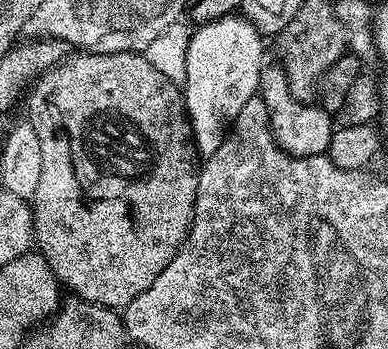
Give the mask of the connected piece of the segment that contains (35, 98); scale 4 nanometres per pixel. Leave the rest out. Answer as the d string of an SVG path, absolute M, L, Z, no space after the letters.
M89 52L73 56L42 73L34 81L35 89L27 100L27 112L31 115L28 116L29 122L33 130L37 130L37 138L41 141L41 179L37 194L33 197L35 239L38 251L43 253L45 262L49 262L60 285L67 287L68 284L78 299L122 310L129 302L133 302L133 298L137 298L137 294L149 290L149 286L157 282L157 274L161 274L161 270L165 270L165 266L169 266L169 262L173 262L179 253L195 213L201 157L195 149L195 136L191 133L191 120L187 116L180 85L159 72L159 64L150 64L146 55L138 52Z

